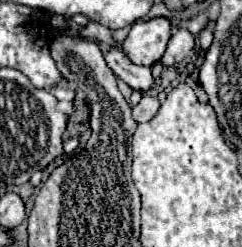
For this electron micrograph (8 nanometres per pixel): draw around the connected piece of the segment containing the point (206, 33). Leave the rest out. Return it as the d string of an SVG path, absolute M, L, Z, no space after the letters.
M209 20L209 24L201 30L201 34L199 34L201 50L207 50L207 48L211 46L211 40L213 40L213 28L215 28L215 24L213 24L213 20Z

